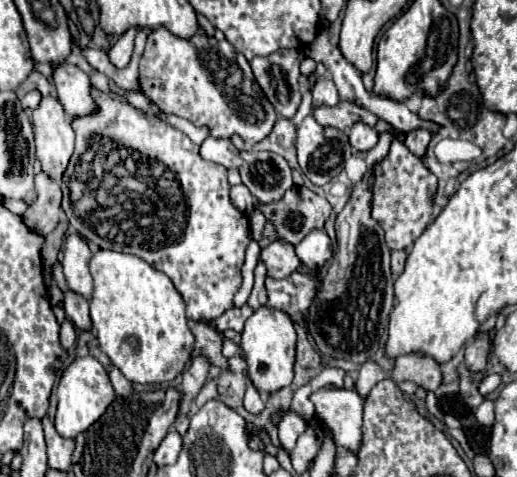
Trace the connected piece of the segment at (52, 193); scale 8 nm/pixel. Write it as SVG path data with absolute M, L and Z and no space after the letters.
M43 172L35 176L35 190L37 190L37 200L27 208L23 214L23 222L31 232L47 236L61 218L61 188L55 180L47 180Z

